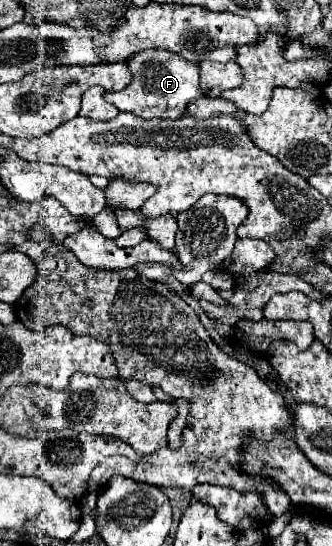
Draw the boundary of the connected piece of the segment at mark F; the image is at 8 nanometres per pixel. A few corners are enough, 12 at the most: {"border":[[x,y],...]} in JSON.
{"border":[[166,50],[128,60],[132,82],[104,100],[140,118],[182,118],[198,64]]}

